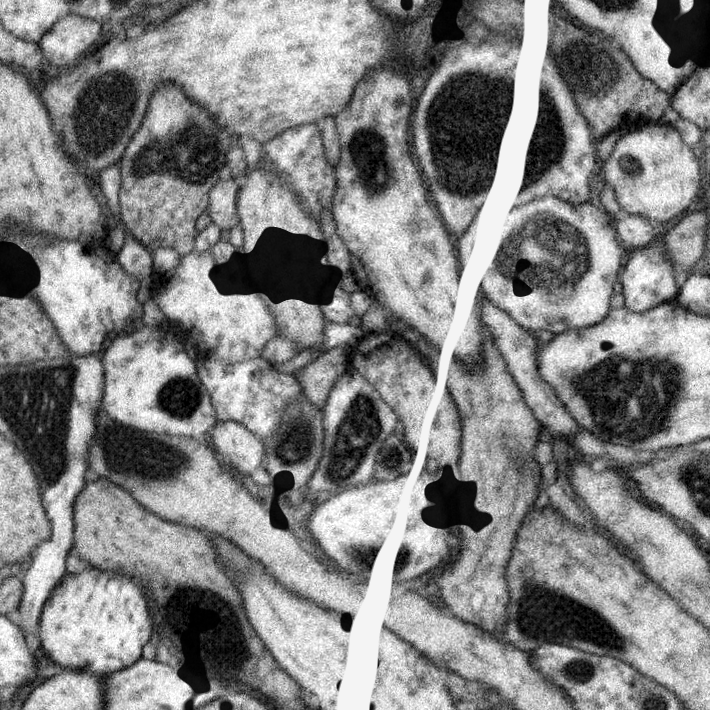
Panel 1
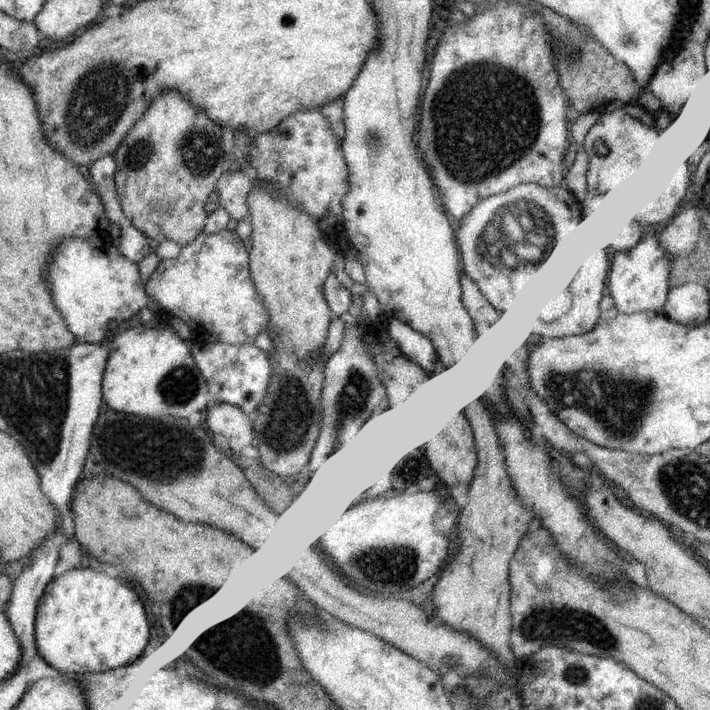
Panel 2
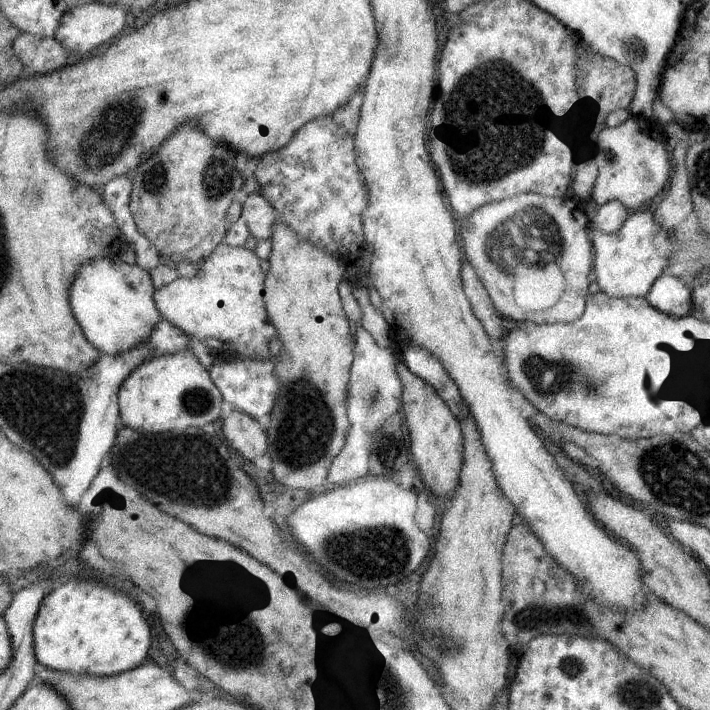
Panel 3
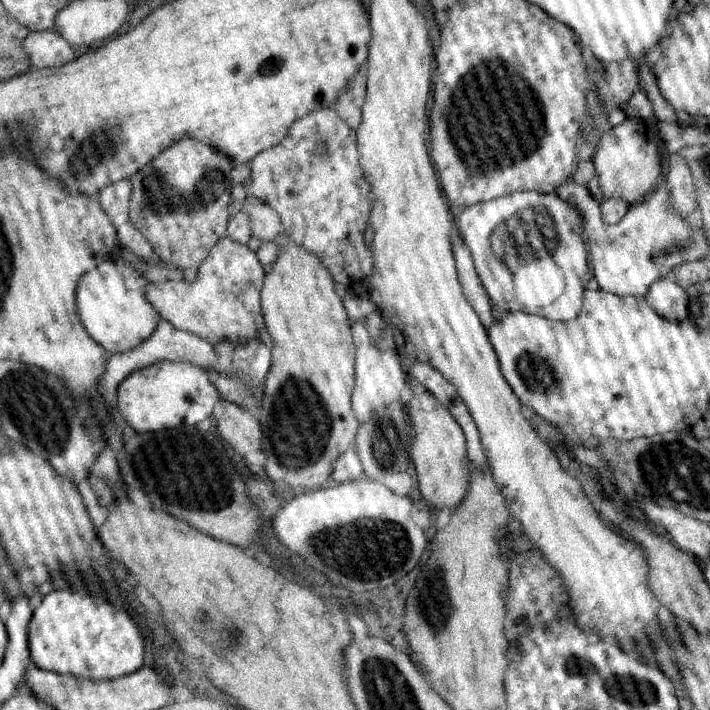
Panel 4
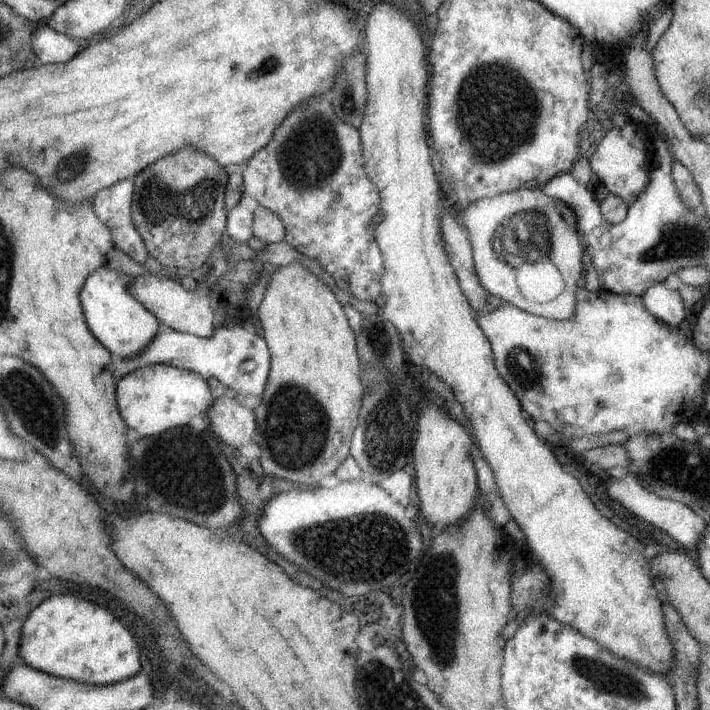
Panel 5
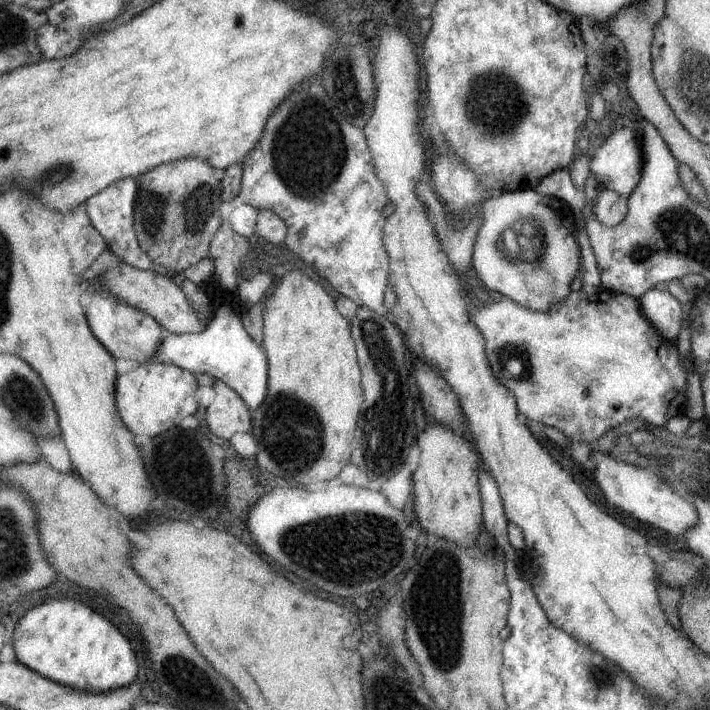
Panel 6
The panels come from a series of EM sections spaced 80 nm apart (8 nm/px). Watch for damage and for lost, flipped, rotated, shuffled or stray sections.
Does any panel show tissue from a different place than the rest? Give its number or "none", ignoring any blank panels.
none

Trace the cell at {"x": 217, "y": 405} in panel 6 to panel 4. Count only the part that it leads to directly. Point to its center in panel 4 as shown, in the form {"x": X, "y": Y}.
{"x": 243, "y": 431}

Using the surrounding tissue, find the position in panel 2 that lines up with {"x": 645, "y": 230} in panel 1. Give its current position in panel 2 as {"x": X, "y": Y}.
{"x": 634, "y": 236}

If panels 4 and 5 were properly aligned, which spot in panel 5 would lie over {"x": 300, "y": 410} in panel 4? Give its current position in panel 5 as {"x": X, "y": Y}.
{"x": 300, "y": 410}

